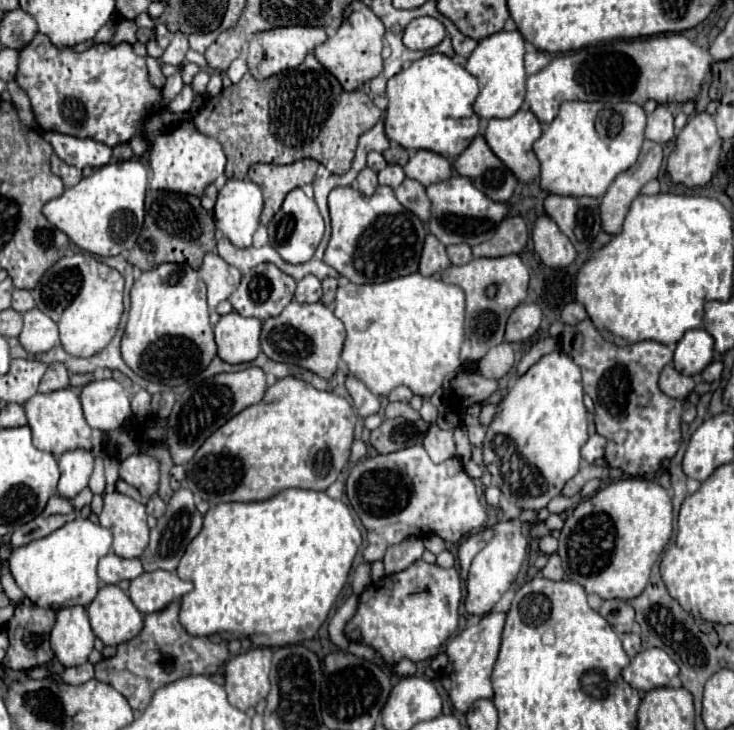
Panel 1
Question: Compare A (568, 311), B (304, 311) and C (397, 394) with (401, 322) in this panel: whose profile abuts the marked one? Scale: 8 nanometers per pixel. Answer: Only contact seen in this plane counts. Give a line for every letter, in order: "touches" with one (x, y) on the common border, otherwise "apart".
A: apart
B: touches (345, 331)
C: touches (399, 386)

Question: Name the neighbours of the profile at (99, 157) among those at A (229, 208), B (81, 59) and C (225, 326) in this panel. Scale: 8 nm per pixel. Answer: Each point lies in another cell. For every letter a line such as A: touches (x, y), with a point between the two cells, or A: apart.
A: apart
B: touches (78, 136)
C: apart

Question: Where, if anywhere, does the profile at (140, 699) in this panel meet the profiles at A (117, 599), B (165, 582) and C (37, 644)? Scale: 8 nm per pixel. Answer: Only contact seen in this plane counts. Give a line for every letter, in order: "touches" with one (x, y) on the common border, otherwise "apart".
A: touches (136, 635)
B: touches (163, 608)
C: apart

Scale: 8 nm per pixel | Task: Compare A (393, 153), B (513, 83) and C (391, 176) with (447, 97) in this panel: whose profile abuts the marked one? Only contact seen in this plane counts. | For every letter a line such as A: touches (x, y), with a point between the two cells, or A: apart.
A: touches (401, 146)
B: touches (478, 86)
C: apart

